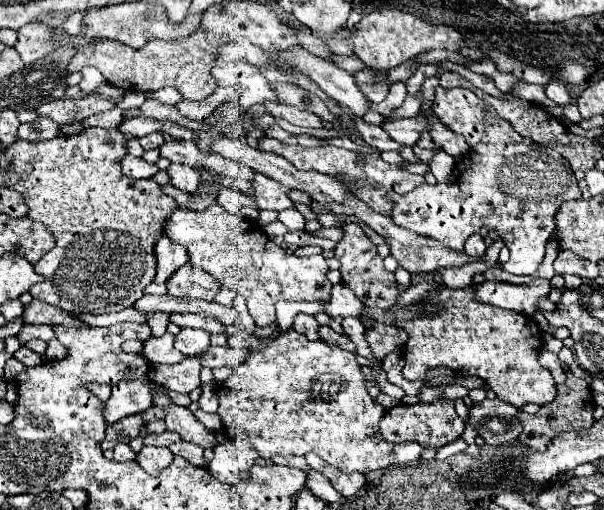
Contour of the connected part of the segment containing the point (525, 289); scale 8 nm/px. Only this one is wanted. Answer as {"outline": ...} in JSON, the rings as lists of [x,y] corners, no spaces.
{"outline":[[[537,277],[531,283],[523,283],[523,285],[483,281],[483,283],[473,283],[471,287],[477,301],[491,303],[509,311],[533,315],[539,307],[553,309],[553,303],[549,301],[551,283],[549,279],[543,277]]]}

